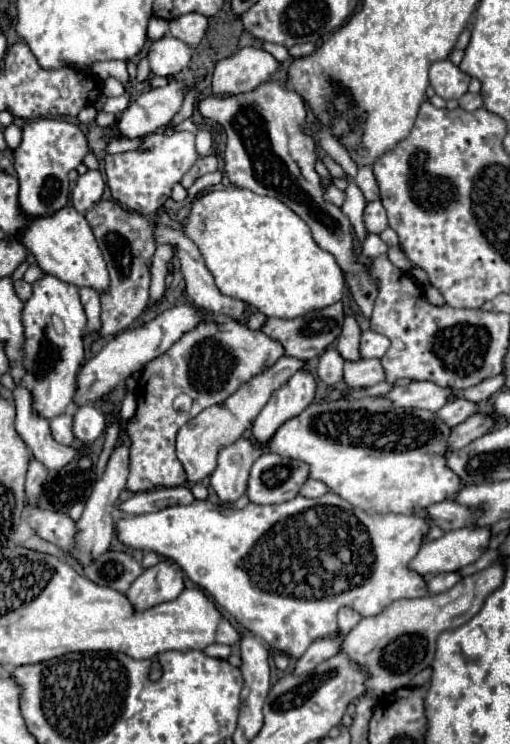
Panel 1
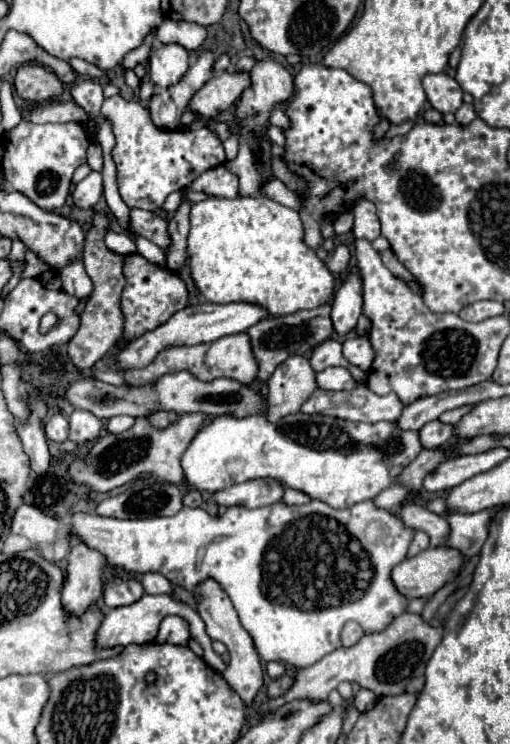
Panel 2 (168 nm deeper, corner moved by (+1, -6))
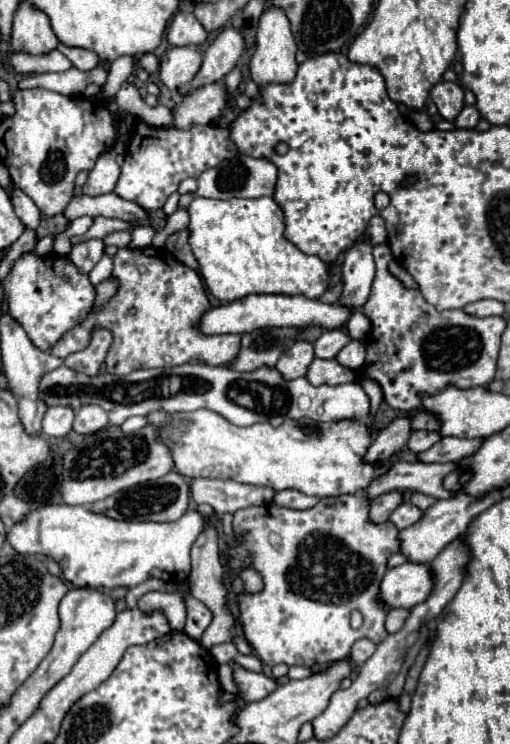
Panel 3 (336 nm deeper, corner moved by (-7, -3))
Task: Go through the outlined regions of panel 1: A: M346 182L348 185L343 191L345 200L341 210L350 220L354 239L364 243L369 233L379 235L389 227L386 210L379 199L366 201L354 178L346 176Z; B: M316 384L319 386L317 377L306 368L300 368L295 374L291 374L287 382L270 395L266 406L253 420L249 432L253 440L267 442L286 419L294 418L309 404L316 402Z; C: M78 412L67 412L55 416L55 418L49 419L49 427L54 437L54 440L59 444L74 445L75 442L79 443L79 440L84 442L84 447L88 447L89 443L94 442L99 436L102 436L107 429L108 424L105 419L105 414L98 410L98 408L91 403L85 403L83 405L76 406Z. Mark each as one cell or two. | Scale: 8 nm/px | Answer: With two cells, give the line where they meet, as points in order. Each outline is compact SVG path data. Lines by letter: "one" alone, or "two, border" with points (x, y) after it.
A: two, border (367, 201), (363, 208), (362, 218), (368, 233)
B: one
C: two, border (73, 414), (72, 432), (76, 441)

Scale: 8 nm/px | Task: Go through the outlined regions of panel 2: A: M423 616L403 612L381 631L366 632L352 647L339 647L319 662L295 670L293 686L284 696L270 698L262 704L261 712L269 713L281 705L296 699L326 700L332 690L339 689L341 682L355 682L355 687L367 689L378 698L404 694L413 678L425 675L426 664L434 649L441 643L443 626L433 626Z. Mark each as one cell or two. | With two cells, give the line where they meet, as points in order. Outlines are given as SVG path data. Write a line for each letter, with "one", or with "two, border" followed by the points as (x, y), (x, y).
A: one

